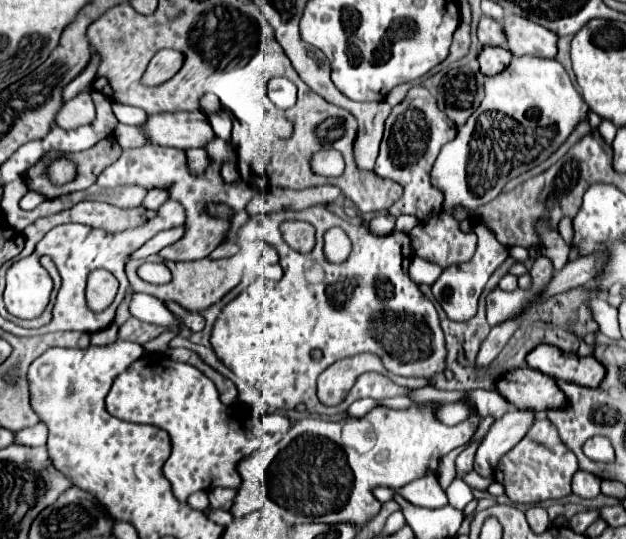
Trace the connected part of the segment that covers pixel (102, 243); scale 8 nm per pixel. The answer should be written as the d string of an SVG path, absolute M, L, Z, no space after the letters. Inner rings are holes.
M165 201L159 209L157 215L153 219L147 219L143 225L135 227L135 229L127 229L127 231L119 231L119 233L107 233L101 229L89 227L87 225L79 225L79 223L67 223L67 225L59 225L45 237L39 241L35 251L39 251L39 257L48 255L52 259L59 270L61 275L61 289L59 289L59 297L57 303L53 307L53 317L45 327L39 329L25 329L25 337L31 335L43 335L49 331L83 331L83 333L95 333L99 329L105 329L107 325L113 323L117 305L123 301L129 281L125 277L125 259L129 253L133 253L135 249L139 249L151 237L157 235L159 231L181 227L185 223L185 211L177 201ZM93 269L107 269L111 271L117 279L119 279L119 291L115 301L101 313L93 313L87 307L85 301L85 285L87 285L87 275Z

